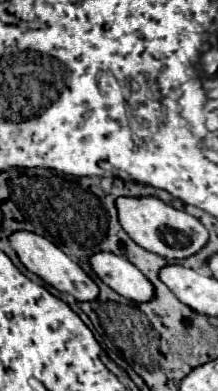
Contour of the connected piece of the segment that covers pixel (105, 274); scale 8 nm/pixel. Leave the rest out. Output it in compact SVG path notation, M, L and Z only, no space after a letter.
M91 255L91 267L103 283L107 283L125 299L147 303L155 297L153 283L133 263L127 263L127 259L119 259L119 255Z

